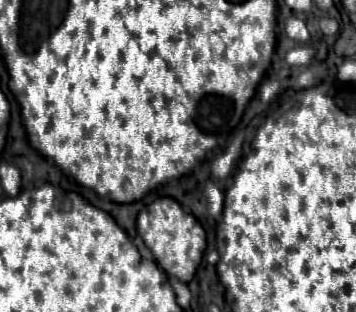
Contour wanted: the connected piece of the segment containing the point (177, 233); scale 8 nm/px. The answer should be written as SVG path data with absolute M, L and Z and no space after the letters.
M160 197L154 203L146 205L138 215L138 235L142 237L144 245L154 255L156 263L172 277L176 277L182 283L190 283L200 261L202 253L206 249L206 233L202 225L188 213L182 211L182 207L170 199Z

